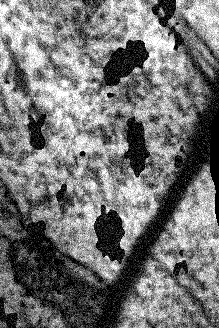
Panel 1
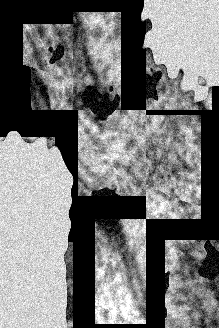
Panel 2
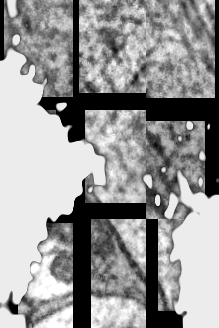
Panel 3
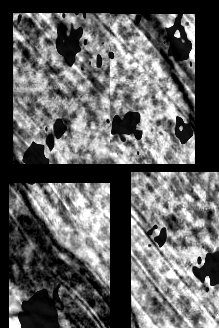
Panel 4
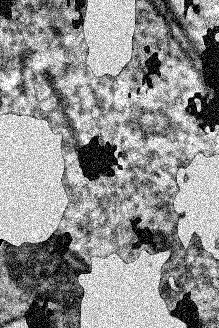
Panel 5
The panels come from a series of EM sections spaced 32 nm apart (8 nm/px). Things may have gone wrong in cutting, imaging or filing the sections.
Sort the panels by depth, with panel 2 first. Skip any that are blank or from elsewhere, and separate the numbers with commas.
2, 3, 5, 4, 1

